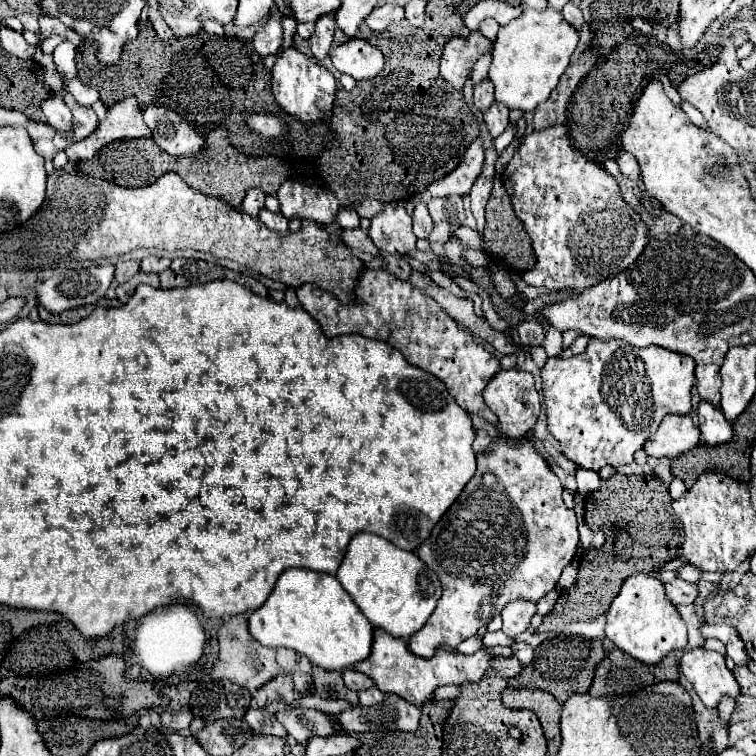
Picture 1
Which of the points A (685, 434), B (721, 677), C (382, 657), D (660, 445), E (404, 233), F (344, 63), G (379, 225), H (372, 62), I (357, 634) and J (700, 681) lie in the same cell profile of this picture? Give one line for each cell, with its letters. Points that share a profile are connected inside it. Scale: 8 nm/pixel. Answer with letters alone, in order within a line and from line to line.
A D
B J
C
E G
F H
I

